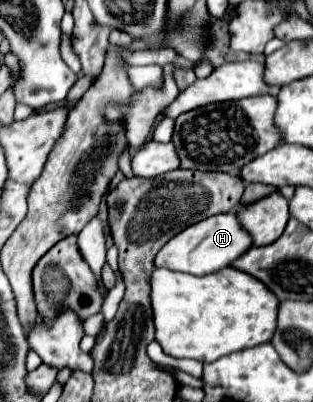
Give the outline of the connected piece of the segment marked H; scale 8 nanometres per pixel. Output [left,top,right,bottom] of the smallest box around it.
[154,212,252,276]

